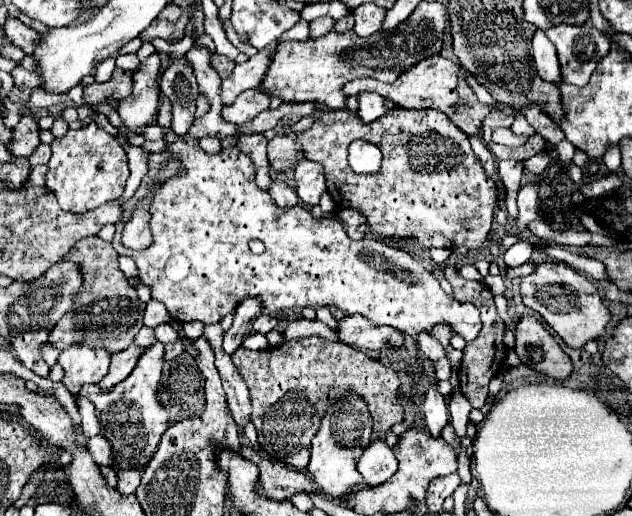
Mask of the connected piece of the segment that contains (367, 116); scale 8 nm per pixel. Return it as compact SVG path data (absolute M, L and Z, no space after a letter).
M363 91L357 95L359 99L359 111L357 115L365 121L365 123L371 123L375 119L379 119L387 109L395 107L393 101L387 101L385 97L377 95L377 93L369 93L369 91Z

